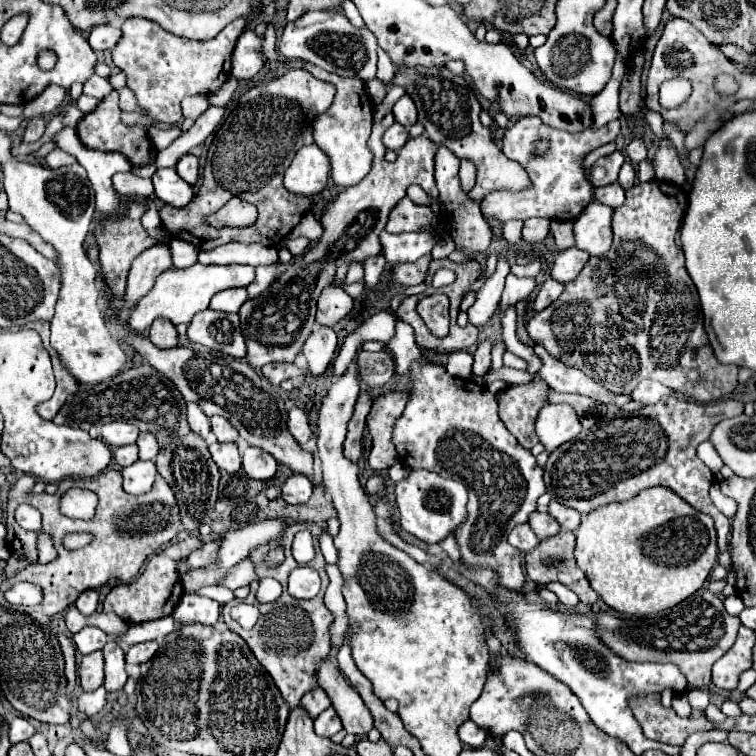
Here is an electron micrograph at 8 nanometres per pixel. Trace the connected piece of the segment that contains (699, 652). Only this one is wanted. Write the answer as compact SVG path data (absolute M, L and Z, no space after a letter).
M710 581L708 587L682 605L674 609L662 611L654 617L614 617L608 613L590 615L596 623L596 633L618 653L618 657L626 661L652 661L652 663L674 663L682 669L690 687L706 687L710 685L710 669L712 665L726 655L726 651L734 645L734 617L724 613L720 589L724 583Z

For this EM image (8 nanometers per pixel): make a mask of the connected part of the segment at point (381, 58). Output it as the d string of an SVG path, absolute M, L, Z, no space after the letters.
M378 47L377 54L378 63L376 77L379 80L382 80L385 84L389 83L391 77L386 76L393 76L395 73L395 67L388 54L382 48Z

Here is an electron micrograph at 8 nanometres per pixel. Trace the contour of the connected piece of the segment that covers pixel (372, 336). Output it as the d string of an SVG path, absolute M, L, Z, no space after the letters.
M378 311L374 313L370 319L366 319L356 331L352 331L340 351L338 351L338 357L334 361L334 371L332 371L332 379L338 379L344 369L350 365L350 361L354 359L356 355L356 349L364 343L364 341L382 341L386 343L392 335L394 335L394 323L396 323L396 317L394 313L390 311Z

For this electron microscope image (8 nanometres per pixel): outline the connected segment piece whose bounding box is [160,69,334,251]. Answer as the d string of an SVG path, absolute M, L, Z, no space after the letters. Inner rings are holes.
M304 69L286 71L270 83L248 89L228 121L220 125L208 149L206 165L202 171L202 185L190 205L182 209L162 207L160 219L168 235L192 243L196 249L214 249L230 241L278 245L312 207L308 197L290 193L282 185L282 175L290 165L294 153L312 139L312 115L324 113L334 99L334 87L318 81ZM240 197L258 209L258 221L250 227L208 227L202 217L220 209L228 199Z

